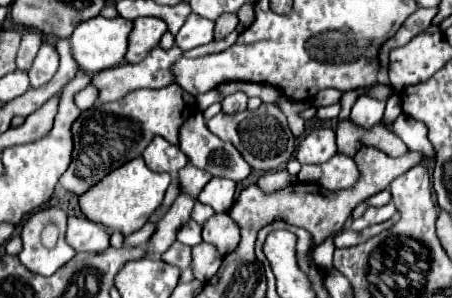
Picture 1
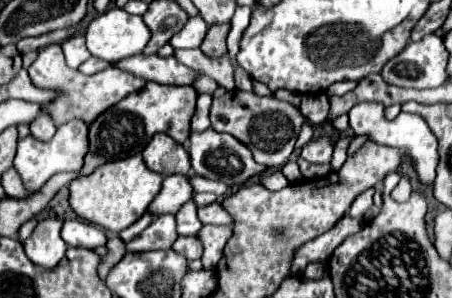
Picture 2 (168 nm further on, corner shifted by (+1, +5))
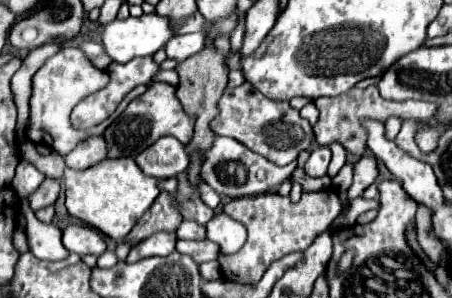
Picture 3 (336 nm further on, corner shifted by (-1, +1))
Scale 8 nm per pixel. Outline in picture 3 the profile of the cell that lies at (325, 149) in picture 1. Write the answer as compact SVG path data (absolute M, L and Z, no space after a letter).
M316 147L306 165L304 165L304 171L310 175L310 177L322 177L326 175L326 169L328 169L328 163L330 163L330 149L328 147Z

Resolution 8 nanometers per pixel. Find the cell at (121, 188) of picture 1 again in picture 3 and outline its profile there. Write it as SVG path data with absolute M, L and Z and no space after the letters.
M132 157L124 159L104 159L88 171L64 171L64 189L66 189L66 209L72 217L96 227L114 241L122 241L144 211L160 195L158 179L152 179L140 171Z

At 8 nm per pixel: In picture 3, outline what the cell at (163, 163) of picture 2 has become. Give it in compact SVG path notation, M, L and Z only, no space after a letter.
M164 137L158 139L152 147L146 147L146 151L136 157L136 163L146 175L156 179L168 179L184 173L190 159L182 143L172 137Z

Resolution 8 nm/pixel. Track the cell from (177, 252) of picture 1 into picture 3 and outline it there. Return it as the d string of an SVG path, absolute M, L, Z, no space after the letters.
M202 239L202 241L178 241L176 251L184 253L184 255L190 255L198 265L206 263L206 261L212 261L212 259L218 259L218 245L208 241L208 239Z

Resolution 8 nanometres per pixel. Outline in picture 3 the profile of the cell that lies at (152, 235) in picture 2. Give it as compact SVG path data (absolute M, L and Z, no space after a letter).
M158 231L156 235L150 235L148 239L136 243L130 253L128 253L128 263L140 261L144 257L154 257L154 255L170 255L174 251L176 245L176 235L174 233L166 233L166 231Z

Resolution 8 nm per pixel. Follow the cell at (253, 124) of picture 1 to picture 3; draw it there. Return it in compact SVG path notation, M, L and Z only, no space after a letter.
M244 81L240 87L226 89L218 109L220 113L216 119L212 119L212 131L216 135L226 135L240 141L250 151L266 157L276 165L292 163L300 151L310 147L314 137L312 125L302 119L296 109L292 109L286 101L272 101L260 95L260 91L256 91L248 81Z

